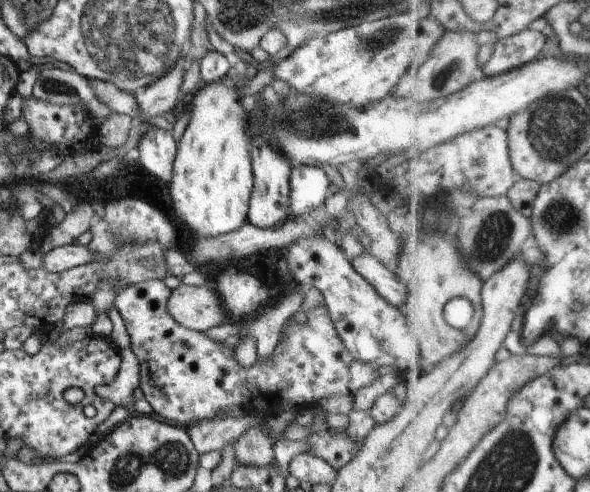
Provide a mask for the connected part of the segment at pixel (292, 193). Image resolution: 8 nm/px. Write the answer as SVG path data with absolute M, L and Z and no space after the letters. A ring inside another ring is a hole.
M294 165L289 171L288 207L295 217L307 214L323 205L333 186L320 166Z

